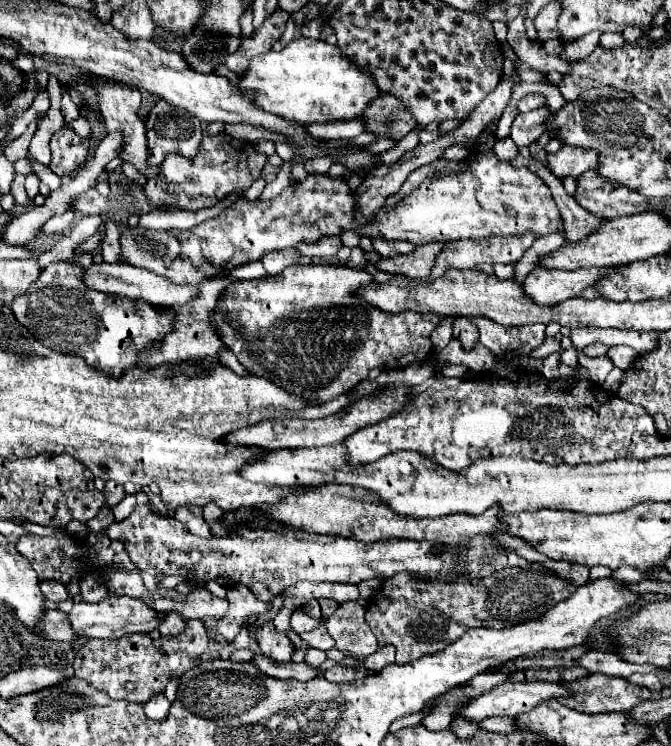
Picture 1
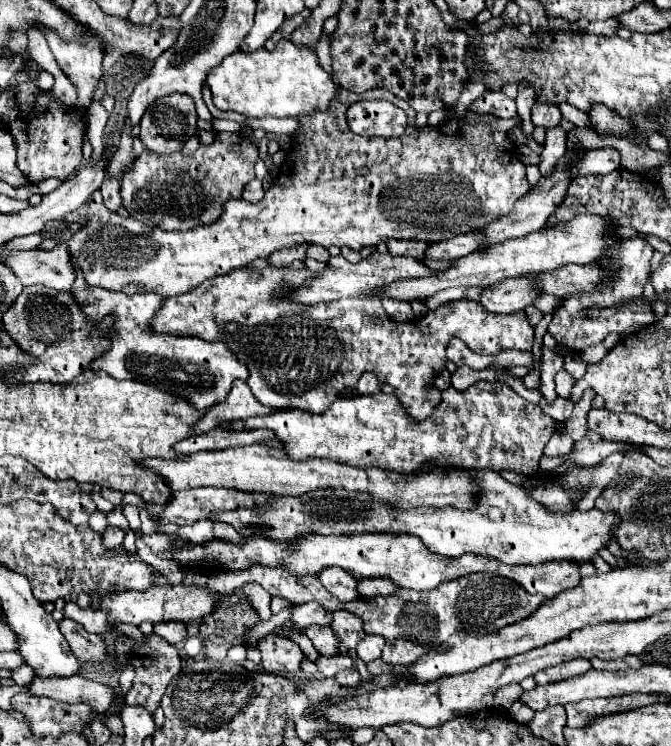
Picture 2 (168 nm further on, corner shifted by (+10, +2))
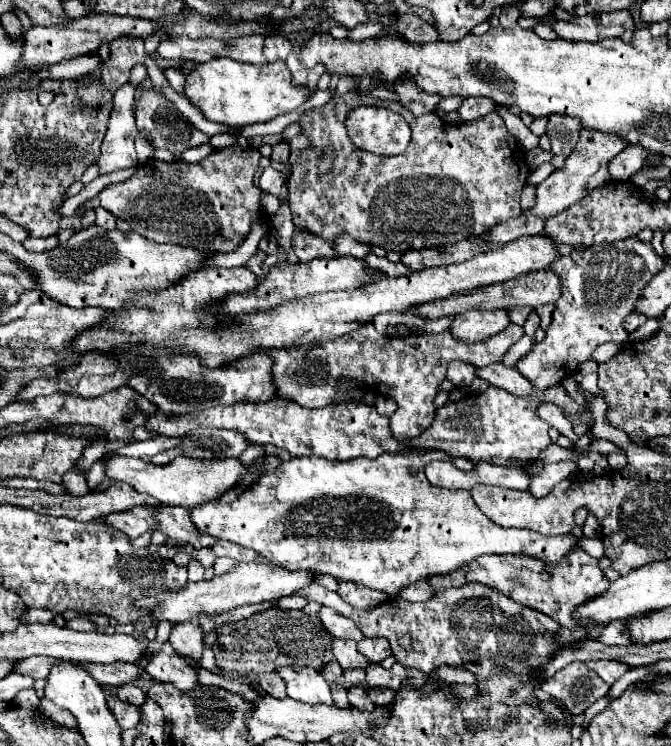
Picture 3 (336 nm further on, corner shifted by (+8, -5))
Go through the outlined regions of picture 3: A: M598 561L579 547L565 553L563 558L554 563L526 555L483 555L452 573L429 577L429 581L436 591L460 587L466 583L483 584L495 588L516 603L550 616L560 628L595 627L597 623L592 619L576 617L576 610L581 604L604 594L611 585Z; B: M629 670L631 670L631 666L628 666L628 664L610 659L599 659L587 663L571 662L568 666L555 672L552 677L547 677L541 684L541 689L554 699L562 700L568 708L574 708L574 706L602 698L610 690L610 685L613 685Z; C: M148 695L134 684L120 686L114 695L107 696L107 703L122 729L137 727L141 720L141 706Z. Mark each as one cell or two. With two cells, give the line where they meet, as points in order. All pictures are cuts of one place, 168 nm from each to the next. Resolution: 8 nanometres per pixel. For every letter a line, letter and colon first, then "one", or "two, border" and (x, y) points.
A: one
B: two, border (586, 663), (587, 667), (592, 669), (609, 685)
C: two, border (114, 695), (123, 701), (134, 703), (140, 707)

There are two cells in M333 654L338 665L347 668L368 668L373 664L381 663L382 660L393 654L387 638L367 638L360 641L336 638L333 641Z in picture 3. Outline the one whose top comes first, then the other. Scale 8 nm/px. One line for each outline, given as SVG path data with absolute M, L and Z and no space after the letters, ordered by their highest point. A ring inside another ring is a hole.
M367 638L357 641L357 649L374 664L381 663L382 660L393 654L387 638Z
M336 638L333 641L333 654L336 663L343 670L347 670L347 668L365 669L374 664L363 654L360 654L359 649L357 649L357 641L351 639Z

